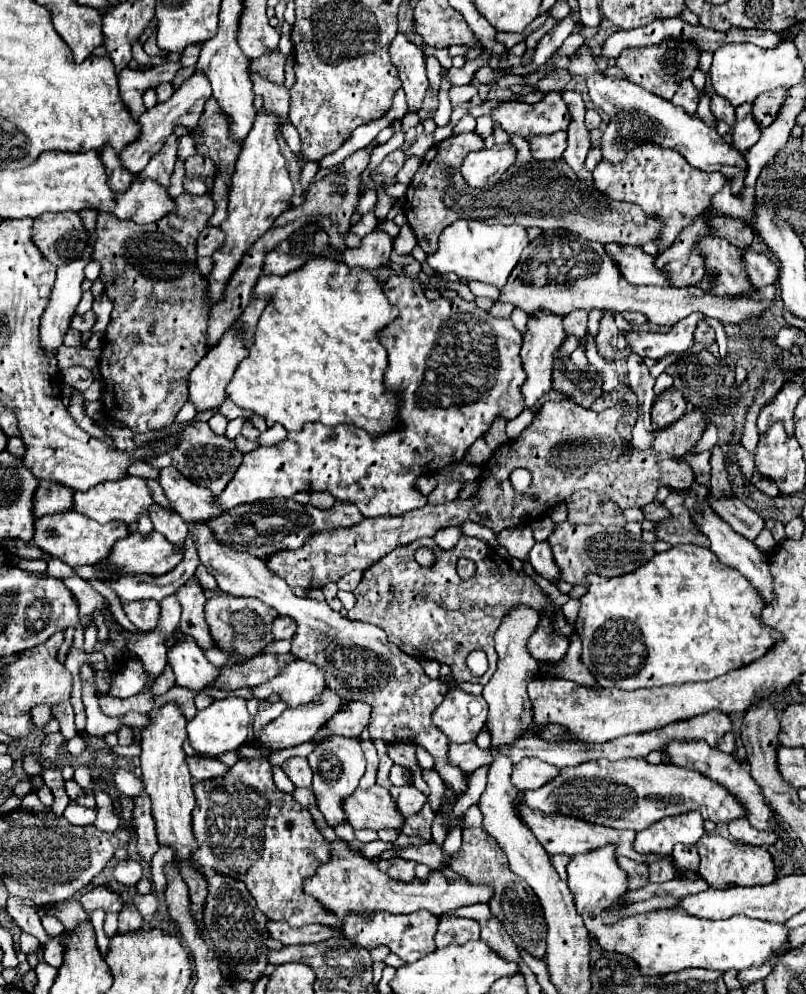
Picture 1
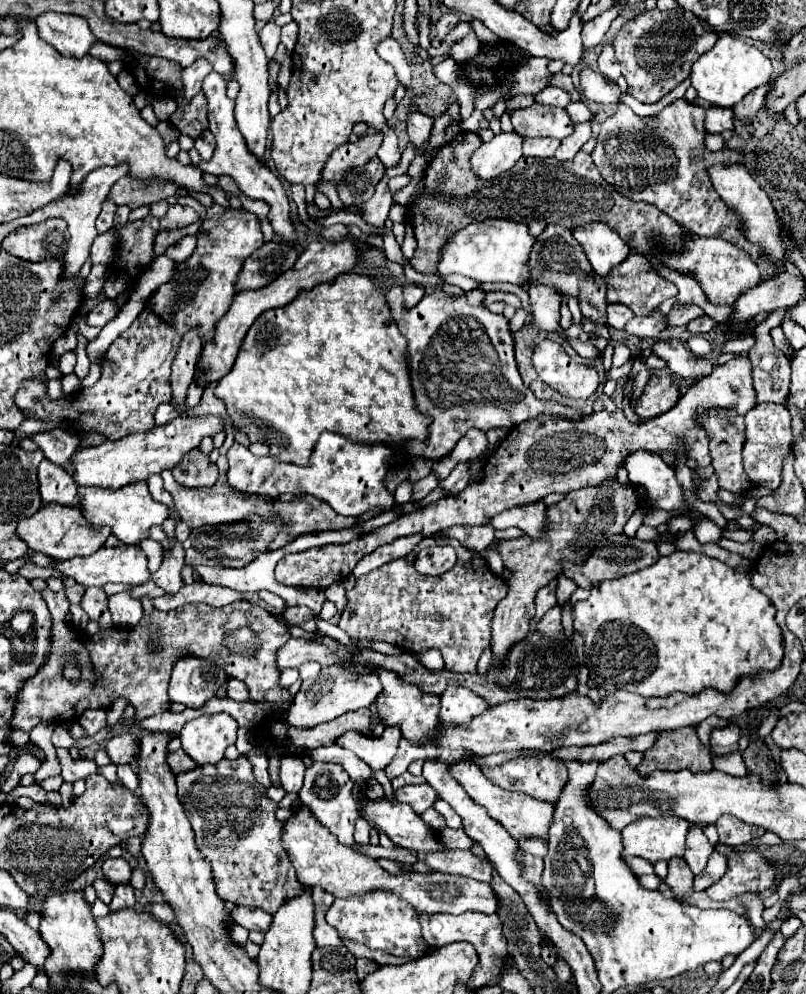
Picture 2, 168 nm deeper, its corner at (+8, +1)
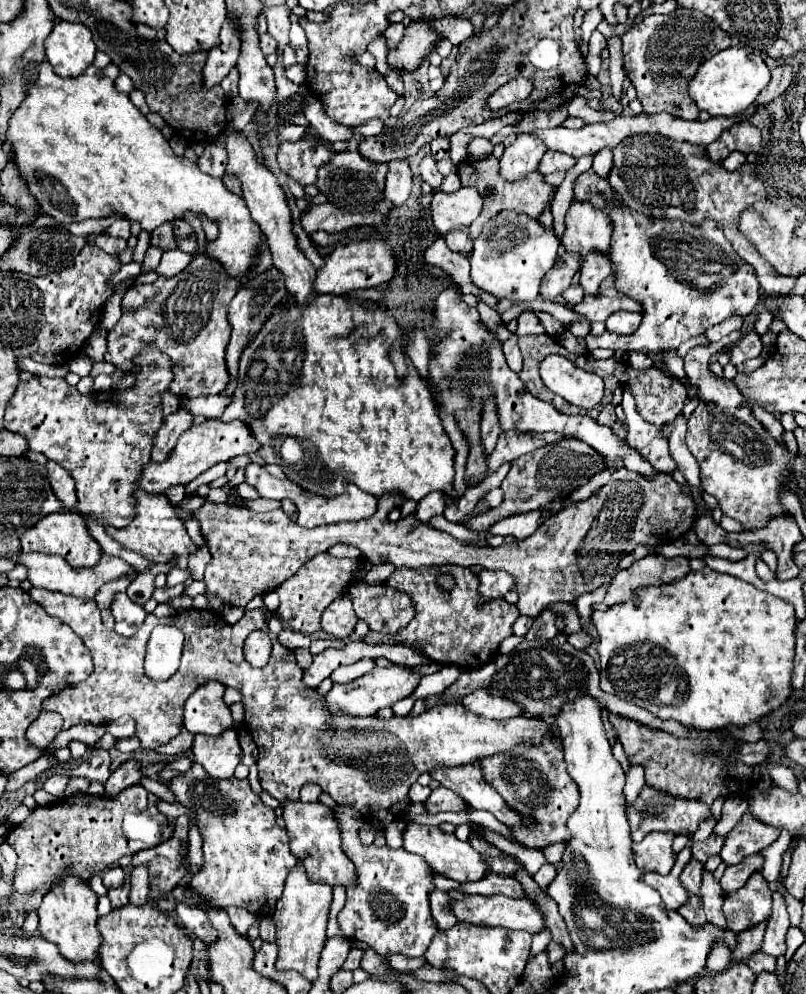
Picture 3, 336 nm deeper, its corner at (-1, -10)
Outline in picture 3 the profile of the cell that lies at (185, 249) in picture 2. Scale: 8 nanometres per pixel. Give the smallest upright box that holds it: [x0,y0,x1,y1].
[156,250,192,278]

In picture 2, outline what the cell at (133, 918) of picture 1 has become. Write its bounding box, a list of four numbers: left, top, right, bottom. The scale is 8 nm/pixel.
[111,885,135,911]

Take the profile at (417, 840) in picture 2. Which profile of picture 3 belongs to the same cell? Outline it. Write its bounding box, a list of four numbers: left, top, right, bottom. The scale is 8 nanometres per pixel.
[404,824,490,884]

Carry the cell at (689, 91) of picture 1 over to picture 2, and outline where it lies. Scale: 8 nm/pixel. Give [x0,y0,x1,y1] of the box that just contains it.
[591,99,759,259]

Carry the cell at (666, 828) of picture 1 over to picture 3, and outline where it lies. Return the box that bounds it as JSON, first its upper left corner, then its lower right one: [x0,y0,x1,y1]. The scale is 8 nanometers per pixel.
[634,832,676,874]

